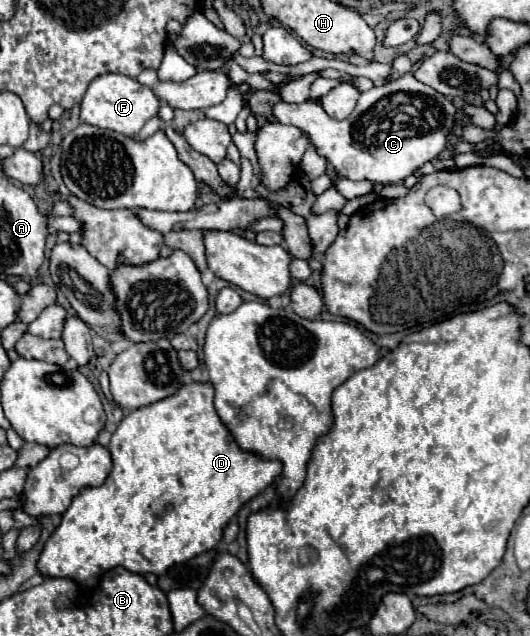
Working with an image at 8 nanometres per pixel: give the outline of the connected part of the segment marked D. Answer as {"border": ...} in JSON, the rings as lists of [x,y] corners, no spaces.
{"border":[[[192,381],[182,385],[174,397],[140,407],[120,421],[108,445],[114,461],[110,475],[100,487],[80,489],[78,497],[74,497],[62,515],[60,527],[52,533],[40,555],[40,573],[72,579],[84,591],[90,591],[104,571],[118,565],[140,575],[164,575],[172,565],[190,561],[220,545],[224,525],[246,501],[262,493],[282,473],[282,463],[240,449],[218,417],[212,399],[212,383]]]}

